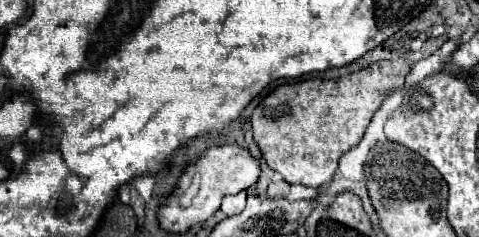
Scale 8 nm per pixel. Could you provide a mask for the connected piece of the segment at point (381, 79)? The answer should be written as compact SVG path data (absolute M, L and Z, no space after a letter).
M400 57L394 61L380 61L337 79L304 79L298 83L284 83L274 87L260 101L260 105L254 109L250 119L254 141L260 145L262 157L266 159L270 169L278 171L288 183L302 183L314 189L332 181L340 157L360 143L368 123L372 121L372 115L376 113L376 109L382 105L384 97L392 89L400 89L404 85L404 79L410 73L412 65L414 63L410 59Z

